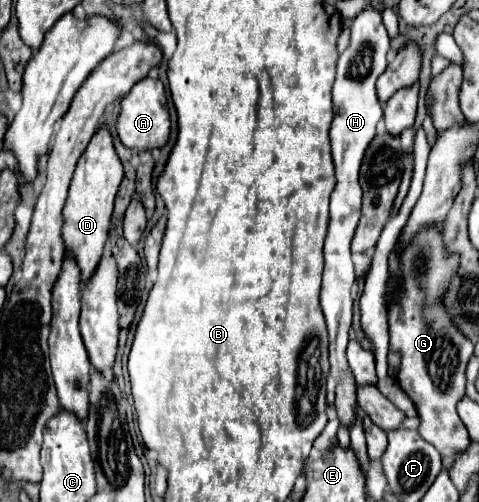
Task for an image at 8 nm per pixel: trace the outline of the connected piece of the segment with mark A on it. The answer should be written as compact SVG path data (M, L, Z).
M142 78L132 86L132 90L120 98L120 114L116 118L116 132L126 148L132 150L152 150L166 144L170 136L170 114L166 106L164 84L156 78Z

